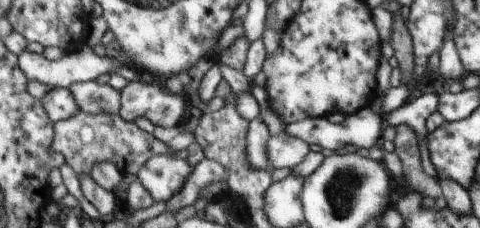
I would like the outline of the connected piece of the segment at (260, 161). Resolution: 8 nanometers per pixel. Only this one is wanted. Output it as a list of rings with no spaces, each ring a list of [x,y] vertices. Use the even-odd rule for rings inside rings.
[[[262,117],[254,119],[249,126],[248,137],[248,165],[252,165],[254,169],[266,169],[272,171],[270,159],[268,159],[268,141],[270,141],[270,131],[268,125]]]

